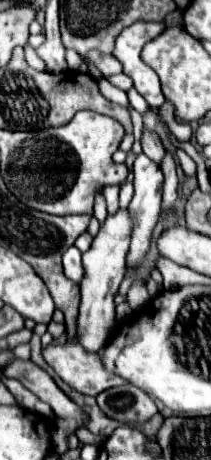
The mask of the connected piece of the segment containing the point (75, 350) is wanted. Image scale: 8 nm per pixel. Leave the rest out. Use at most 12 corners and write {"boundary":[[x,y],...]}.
{"boundary":[[50,344],[42,356],[88,396],[128,384],[80,344]]}

